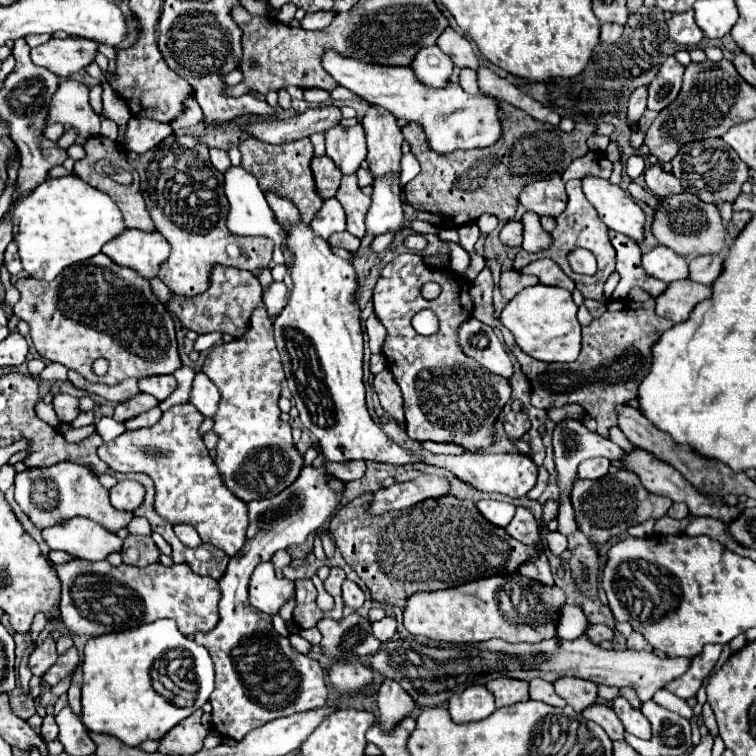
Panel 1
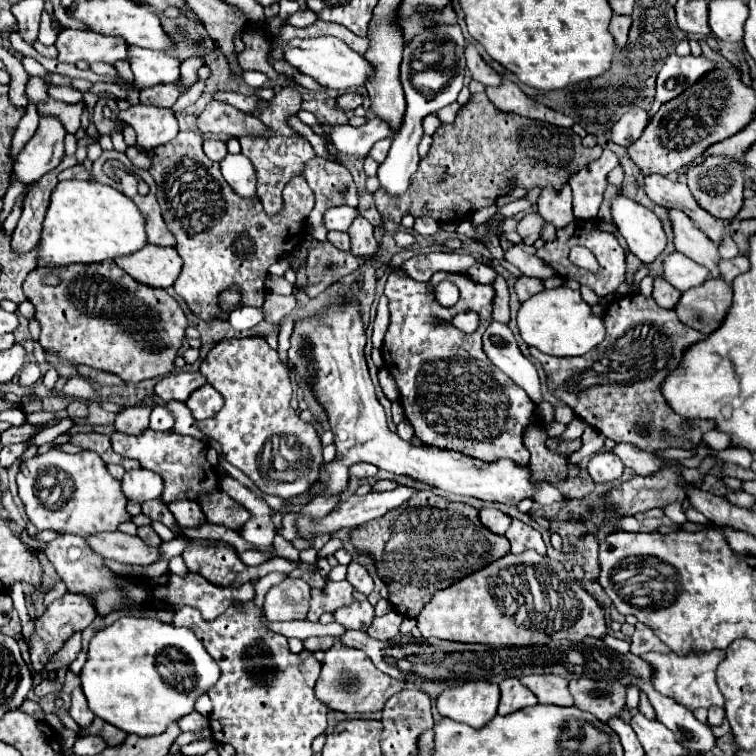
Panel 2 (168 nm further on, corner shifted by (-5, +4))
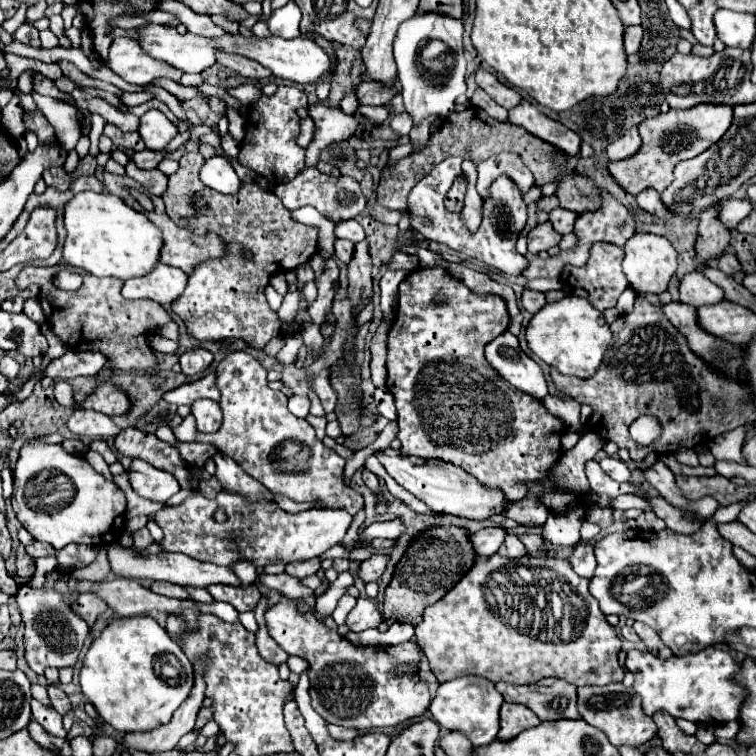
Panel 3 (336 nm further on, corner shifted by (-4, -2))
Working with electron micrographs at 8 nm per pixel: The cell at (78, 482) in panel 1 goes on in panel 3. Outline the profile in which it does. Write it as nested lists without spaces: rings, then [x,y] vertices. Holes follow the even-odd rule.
[[[31,439],[21,447],[13,471],[13,511],[23,527],[37,539],[63,549],[69,543],[107,547],[117,543],[125,527],[125,495],[81,457],[69,455],[61,445]]]

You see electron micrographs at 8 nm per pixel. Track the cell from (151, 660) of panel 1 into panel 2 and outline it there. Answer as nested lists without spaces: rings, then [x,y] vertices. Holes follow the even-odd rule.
[[[122,617],[106,629],[98,631],[88,647],[88,661],[82,667],[82,691],[88,699],[92,713],[126,733],[140,737],[160,735],[168,723],[178,721],[194,709],[198,695],[206,693],[220,677],[218,663],[206,653],[196,635],[186,627],[172,627],[158,619],[148,617]]]

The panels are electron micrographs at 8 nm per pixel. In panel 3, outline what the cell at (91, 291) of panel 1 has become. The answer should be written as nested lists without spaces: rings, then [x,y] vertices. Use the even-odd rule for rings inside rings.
[[[27,265],[19,277],[17,287],[25,289],[31,283],[39,285],[39,303],[51,331],[73,351],[99,351],[105,355],[111,369],[119,371],[153,371],[157,355],[149,345],[151,335],[171,321],[171,315],[151,299],[125,299],[121,295],[123,281],[117,277],[95,277],[83,273],[83,285],[77,291],[59,291],[53,287],[53,277],[61,265],[35,267]]]

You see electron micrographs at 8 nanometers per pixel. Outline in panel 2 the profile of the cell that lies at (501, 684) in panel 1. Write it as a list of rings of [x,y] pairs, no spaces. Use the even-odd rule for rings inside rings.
[[[504,679],[500,683],[500,691],[502,691],[502,697],[498,705],[498,715],[510,715],[538,703],[536,695],[532,695],[532,691],[528,691],[526,687],[522,687],[518,679]]]

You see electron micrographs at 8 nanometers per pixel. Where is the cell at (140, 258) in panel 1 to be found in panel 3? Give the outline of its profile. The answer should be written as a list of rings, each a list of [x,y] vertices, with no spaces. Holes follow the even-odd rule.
[[[157,263],[147,275],[129,279],[123,285],[123,297],[127,299],[153,299],[161,305],[175,301],[187,285],[187,275],[179,267]]]

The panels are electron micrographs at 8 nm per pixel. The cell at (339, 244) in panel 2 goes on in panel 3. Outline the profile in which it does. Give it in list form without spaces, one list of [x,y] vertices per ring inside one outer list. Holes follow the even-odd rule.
[[[337,239],[335,241],[335,257],[343,263],[351,261],[351,253],[353,253],[353,243],[351,241],[345,241],[345,239]]]

